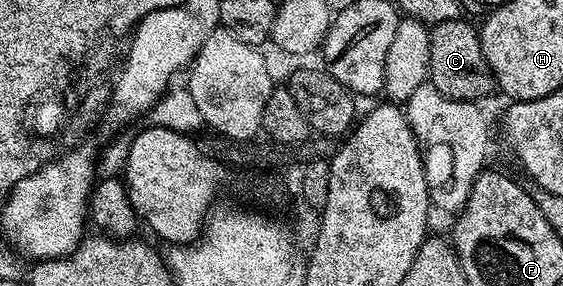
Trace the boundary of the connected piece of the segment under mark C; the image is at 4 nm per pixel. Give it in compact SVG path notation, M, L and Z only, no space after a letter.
M466 18L446 20L431 28L429 66L429 83L450 100L483 102L491 91L496 91L495 76L485 62L485 54L481 50L479 28L471 25Z

